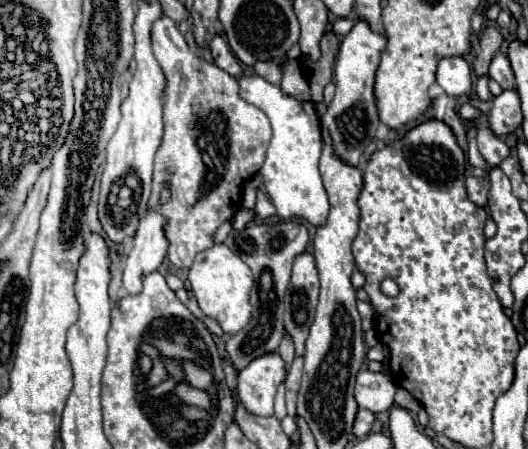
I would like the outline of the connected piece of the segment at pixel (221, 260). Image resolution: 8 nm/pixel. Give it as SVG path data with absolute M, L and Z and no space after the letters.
M224 243L212 245L210 249L204 249L196 255L196 259L190 267L190 273L188 273L188 281L192 285L192 291L198 299L202 313L216 319L220 323L220 327L224 329L224 333L234 335L236 331L240 331L248 325L250 309L252 309L248 303L248 293L254 285L252 271Z

